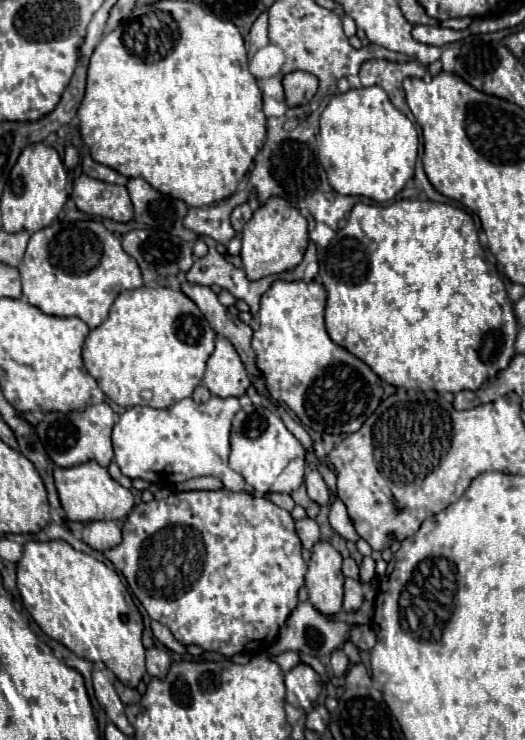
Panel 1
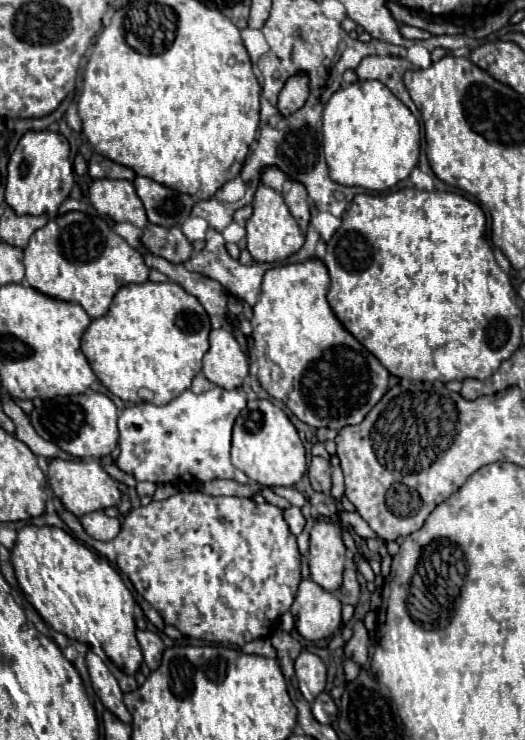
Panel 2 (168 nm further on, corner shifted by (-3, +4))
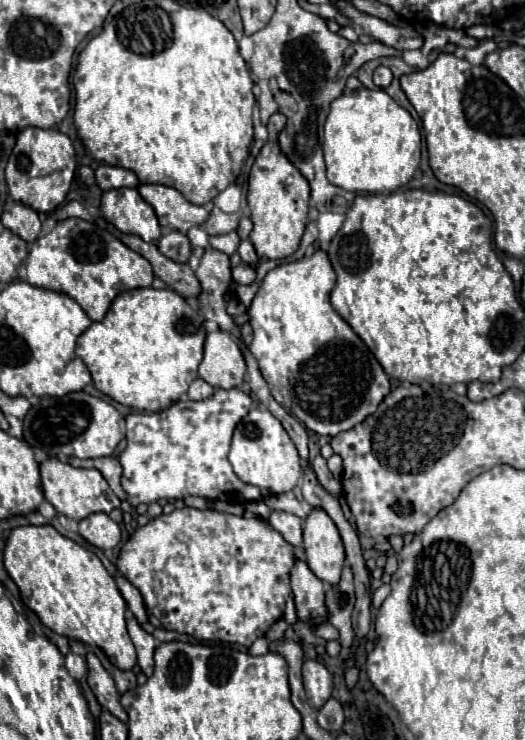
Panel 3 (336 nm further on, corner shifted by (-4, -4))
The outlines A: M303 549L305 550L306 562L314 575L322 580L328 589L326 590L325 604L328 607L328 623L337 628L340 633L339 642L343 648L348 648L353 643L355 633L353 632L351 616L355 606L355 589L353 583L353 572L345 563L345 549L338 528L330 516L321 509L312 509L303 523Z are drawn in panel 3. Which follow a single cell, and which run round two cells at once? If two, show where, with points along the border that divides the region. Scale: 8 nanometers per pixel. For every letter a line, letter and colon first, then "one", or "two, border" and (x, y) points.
A: two, border (346, 564), (341, 569), (340, 578), (337, 583), (328, 588)

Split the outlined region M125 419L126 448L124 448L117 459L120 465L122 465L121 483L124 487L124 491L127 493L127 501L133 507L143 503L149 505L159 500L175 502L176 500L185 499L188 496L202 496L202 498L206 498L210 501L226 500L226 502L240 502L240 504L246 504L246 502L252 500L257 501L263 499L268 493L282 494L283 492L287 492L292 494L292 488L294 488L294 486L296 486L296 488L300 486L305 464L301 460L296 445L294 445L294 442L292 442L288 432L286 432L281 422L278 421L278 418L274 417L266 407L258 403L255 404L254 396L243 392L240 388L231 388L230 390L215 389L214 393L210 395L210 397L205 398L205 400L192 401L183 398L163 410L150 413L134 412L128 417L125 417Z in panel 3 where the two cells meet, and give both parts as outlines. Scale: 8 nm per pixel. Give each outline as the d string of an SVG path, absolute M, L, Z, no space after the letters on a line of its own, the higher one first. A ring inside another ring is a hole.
M240 388L215 389L205 400L192 401L183 398L157 412L134 412L125 417L126 448L117 459L122 465L121 483L127 493L127 501L136 507L139 504L149 505L159 500L175 502L188 496L202 496L210 501L226 500L240 504L263 499L268 492L242 482L228 461L234 429L254 404L254 396L243 392Z
M258 403L251 407L234 429L228 461L242 482L274 494L292 494L292 488L300 486L305 468L284 426L266 407Z

